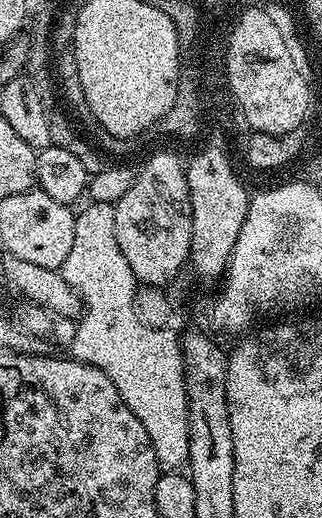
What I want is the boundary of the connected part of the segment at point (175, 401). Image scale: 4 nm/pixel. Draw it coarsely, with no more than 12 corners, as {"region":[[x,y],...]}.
{"region":[[113,205],[75,216],[76,360],[189,460],[181,337],[144,325]]}

